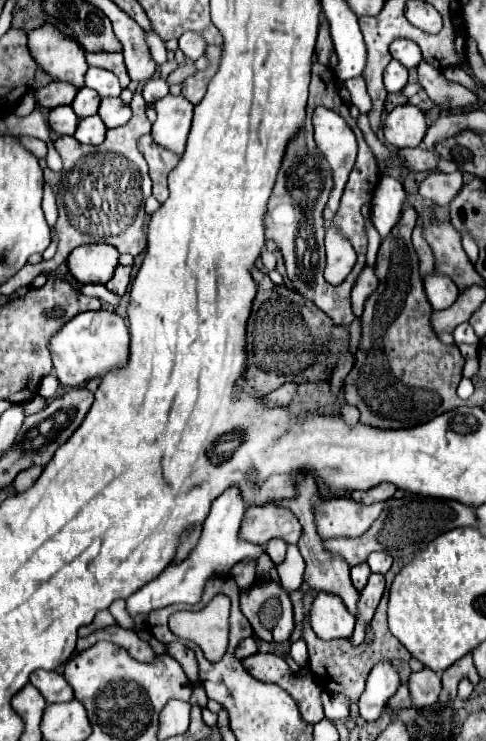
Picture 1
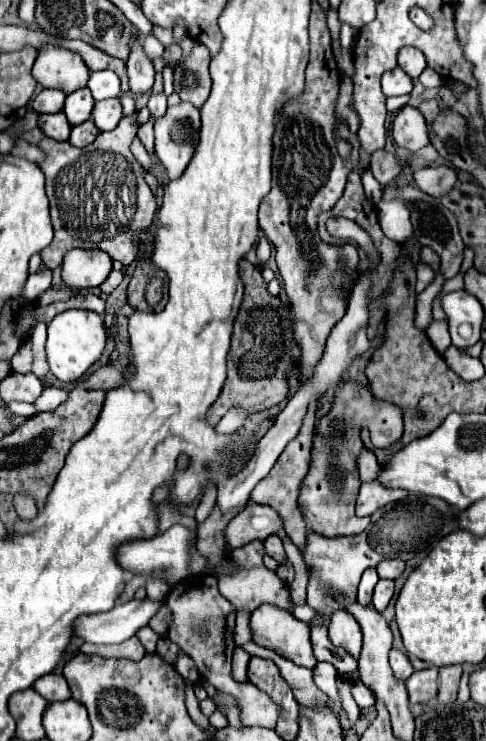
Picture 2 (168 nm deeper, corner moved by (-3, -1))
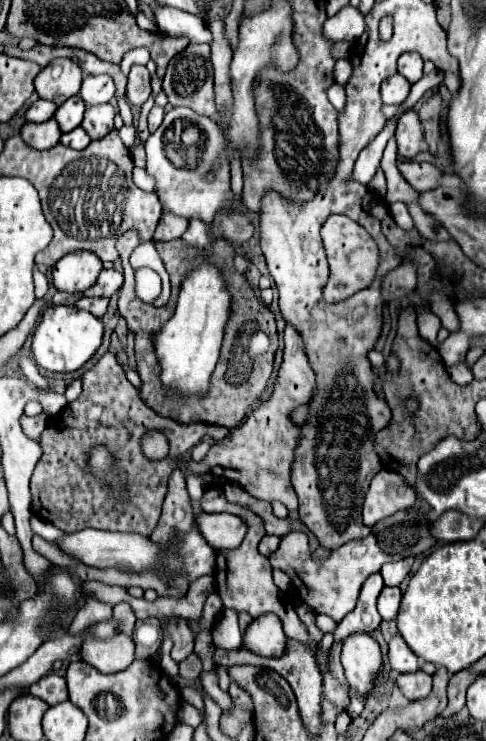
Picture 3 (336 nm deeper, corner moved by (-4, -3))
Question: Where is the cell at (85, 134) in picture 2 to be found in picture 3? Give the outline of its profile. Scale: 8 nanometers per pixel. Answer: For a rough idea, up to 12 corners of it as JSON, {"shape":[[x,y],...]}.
{"shape":[[81,127],[63,133],[59,143],[71,149],[85,149],[89,135]]}

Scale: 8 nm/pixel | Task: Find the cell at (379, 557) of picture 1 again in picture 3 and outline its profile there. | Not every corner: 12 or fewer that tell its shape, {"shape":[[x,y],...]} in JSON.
{"shape":[[413,557],[385,563],[385,585],[399,585],[413,565]]}

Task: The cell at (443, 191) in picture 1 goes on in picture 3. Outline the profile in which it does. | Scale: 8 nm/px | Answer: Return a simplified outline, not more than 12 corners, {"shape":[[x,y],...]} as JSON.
{"shape":[[397,163],[419,193],[439,187],[441,171],[431,163]]}

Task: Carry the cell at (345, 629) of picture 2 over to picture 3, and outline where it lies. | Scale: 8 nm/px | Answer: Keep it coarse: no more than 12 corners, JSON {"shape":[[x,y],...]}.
{"shape":[[369,633],[345,639],[341,663],[351,689],[367,697],[381,671]]}

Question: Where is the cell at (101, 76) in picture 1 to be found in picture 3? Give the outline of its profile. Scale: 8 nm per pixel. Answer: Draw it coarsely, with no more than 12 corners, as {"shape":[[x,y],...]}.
{"shape":[[87,75],[81,99],[87,107],[109,103],[115,85],[109,75]]}

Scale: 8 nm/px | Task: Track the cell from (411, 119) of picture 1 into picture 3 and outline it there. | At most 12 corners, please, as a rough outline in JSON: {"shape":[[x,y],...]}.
{"shape":[[415,111],[397,123],[399,155],[413,159],[421,151],[423,129]]}

